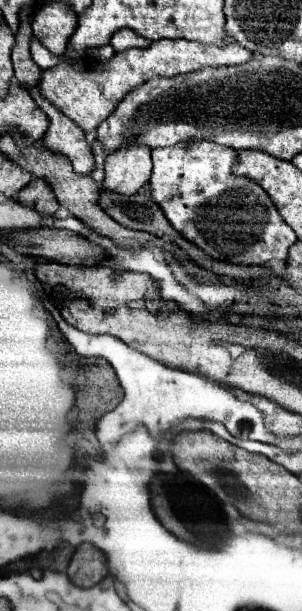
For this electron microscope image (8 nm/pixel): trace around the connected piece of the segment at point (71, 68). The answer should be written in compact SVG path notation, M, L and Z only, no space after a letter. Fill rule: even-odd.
M160 40L152 42L148 48L130 48L124 52L118 52L110 62L98 62L98 60L76 60L66 62L60 60L54 68L48 68L42 72L40 90L42 96L46 96L56 108L66 114L70 120L74 120L84 132L96 130L104 118L108 118L118 102L130 94L134 88L144 84L146 80L164 76L174 78L178 74L190 74L194 70L200 70L204 66L238 66L252 58L252 52L248 52L244 46L232 42L226 46L202 46L192 44L186 40ZM86 64L86 66L80 66ZM96 64L96 70L94 66Z

